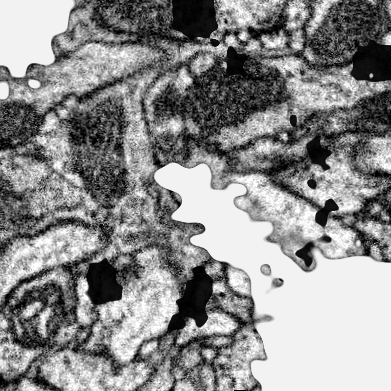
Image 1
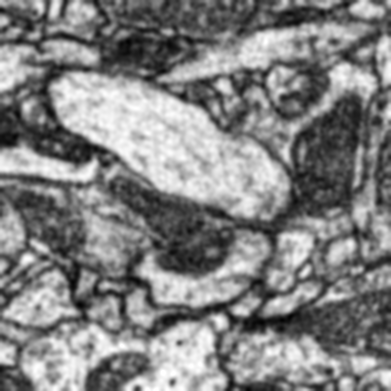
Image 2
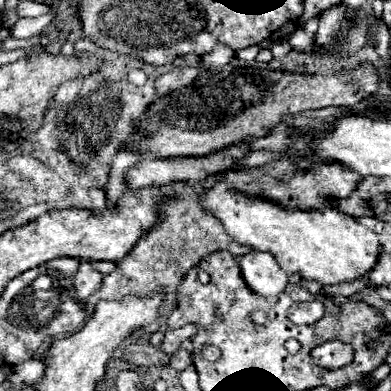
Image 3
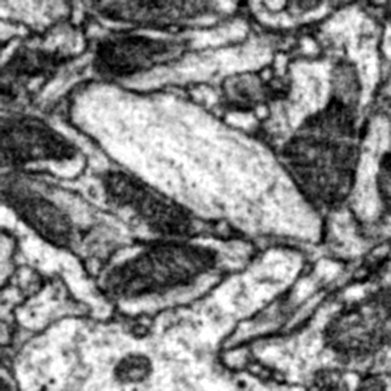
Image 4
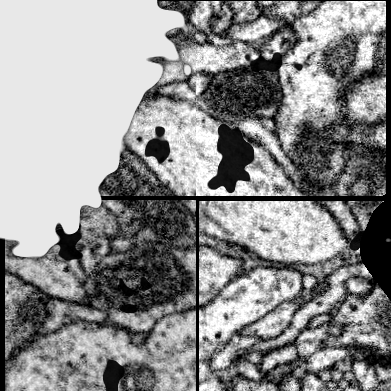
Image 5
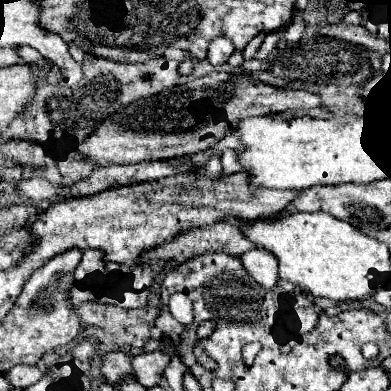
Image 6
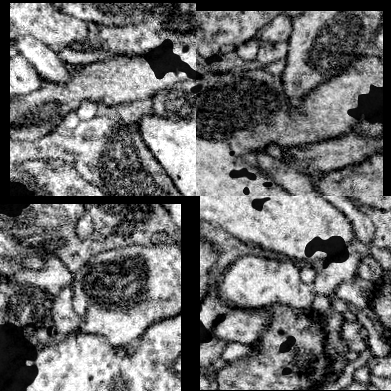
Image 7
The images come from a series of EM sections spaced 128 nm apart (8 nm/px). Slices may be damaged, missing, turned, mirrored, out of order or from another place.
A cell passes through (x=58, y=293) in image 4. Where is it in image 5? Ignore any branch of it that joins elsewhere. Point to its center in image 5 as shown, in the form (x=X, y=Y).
(x=60, y=313)

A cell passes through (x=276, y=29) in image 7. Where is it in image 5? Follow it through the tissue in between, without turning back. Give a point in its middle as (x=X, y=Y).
(x=266, y=27)

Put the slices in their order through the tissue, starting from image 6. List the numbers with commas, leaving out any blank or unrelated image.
6, 3, 1, 7, 5, 4, 2

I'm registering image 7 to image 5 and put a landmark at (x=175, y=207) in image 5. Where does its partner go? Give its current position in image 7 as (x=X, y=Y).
(x=153, y=208)

